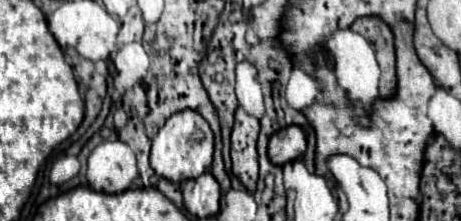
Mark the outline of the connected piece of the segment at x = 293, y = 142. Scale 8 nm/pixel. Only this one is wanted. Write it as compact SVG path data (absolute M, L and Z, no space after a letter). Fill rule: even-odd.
M287 126L271 136L269 140L269 160L275 166L283 166L287 162L293 162L305 154L307 140L299 126Z

